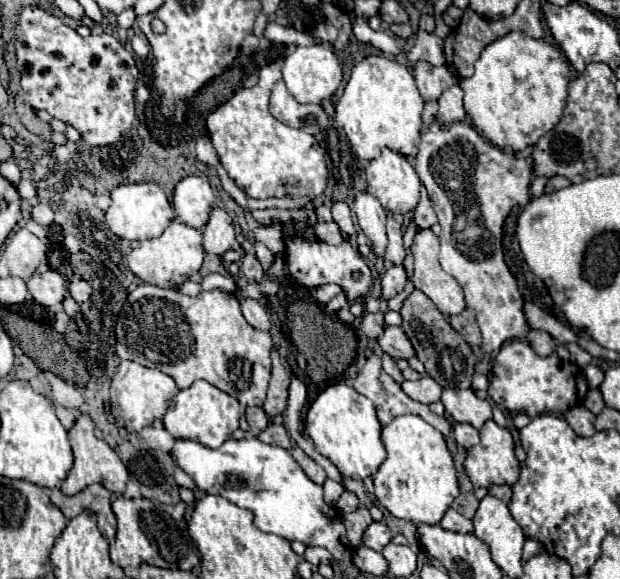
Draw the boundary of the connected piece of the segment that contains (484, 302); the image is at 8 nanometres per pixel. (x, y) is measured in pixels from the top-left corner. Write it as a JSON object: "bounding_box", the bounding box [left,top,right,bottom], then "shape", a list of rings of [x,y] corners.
{"bounding_box":[415,120,533,354],"shape":[[[435,120],[429,128],[421,134],[419,154],[415,170],[423,182],[423,186],[429,192],[429,198],[433,202],[433,208],[439,216],[439,224],[443,228],[439,240],[441,240],[441,252],[439,262],[445,272],[449,272],[463,288],[467,308],[473,308],[477,314],[479,330],[481,330],[481,350],[495,354],[499,352],[501,344],[507,340],[525,340],[529,332],[529,324],[523,314],[523,296],[517,290],[517,282],[513,274],[509,272],[505,260],[503,260],[503,248],[501,248],[501,234],[503,234],[503,222],[513,206],[525,206],[531,200],[529,186],[533,180],[533,160],[531,158],[515,158],[513,154],[505,154],[497,146],[489,144],[471,124],[467,122],[455,122],[451,128],[443,130],[439,122]]]}

